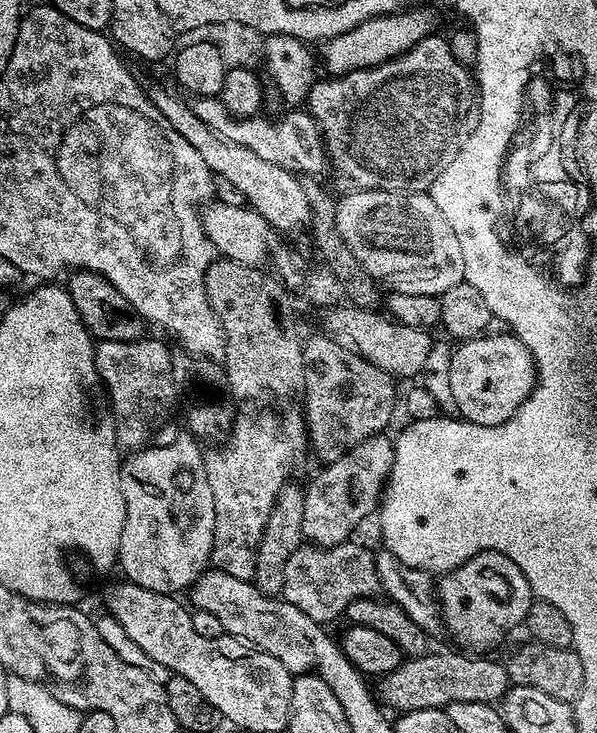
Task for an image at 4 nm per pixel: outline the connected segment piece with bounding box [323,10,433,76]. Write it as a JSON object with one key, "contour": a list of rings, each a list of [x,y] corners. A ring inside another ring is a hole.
{"contour":[[[397,10],[391,14],[376,16],[372,20],[362,22],[354,30],[327,41],[323,48],[324,64],[329,68],[329,73],[332,76],[344,76],[359,68],[373,68],[379,64],[385,64],[388,60],[393,60],[395,56],[409,52],[415,44],[429,35],[433,28],[430,13],[408,11]]]}

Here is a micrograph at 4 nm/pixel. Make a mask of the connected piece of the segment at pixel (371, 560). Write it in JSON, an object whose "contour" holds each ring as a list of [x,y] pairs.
{"contour":[[[311,542],[301,543],[300,548],[290,554],[290,562],[286,562],[283,599],[298,606],[298,610],[310,619],[326,622],[324,620],[332,620],[335,616],[343,617],[350,602],[375,597],[381,586],[374,552],[352,543],[336,544],[333,548],[322,548]]]}

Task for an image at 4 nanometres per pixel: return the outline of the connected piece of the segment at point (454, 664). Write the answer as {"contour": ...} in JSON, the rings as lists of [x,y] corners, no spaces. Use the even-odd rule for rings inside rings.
{"contour":[[[429,651],[426,656],[405,659],[390,674],[379,677],[379,699],[385,709],[403,714],[427,708],[447,709],[454,702],[486,702],[496,704],[508,693],[508,669],[496,660],[483,660],[480,654]],[[468,655],[468,656],[463,656]],[[384,699],[384,700],[383,700]]]}

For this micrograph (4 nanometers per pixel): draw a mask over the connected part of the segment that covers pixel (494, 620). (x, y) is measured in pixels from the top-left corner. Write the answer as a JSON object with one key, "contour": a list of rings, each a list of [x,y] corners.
{"contour":[[[479,552],[438,580],[440,618],[443,627],[468,650],[492,648],[507,632],[523,625],[533,594],[522,570],[501,552]]]}

